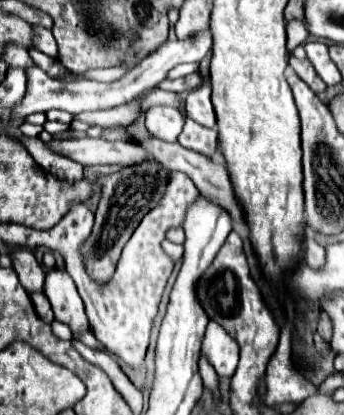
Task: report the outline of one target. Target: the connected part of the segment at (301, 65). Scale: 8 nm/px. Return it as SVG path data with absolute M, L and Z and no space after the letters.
M299 45L299 47L293 51L293 55L291 55L291 59L289 59L289 65L295 69L295 73L297 73L315 93L325 91L327 85L321 81L321 77L319 77L317 71L313 69L313 63L309 61L303 45Z

